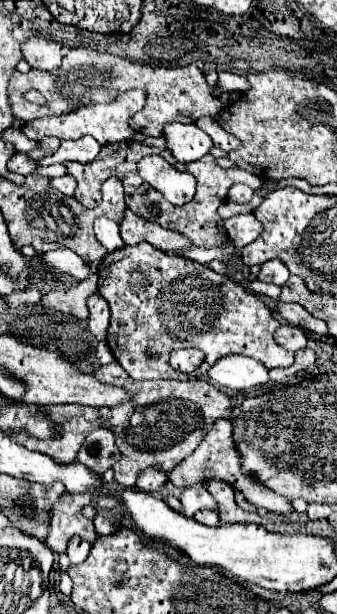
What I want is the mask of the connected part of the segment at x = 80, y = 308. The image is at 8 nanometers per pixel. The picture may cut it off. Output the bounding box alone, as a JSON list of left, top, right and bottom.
[42,271,98,319]

